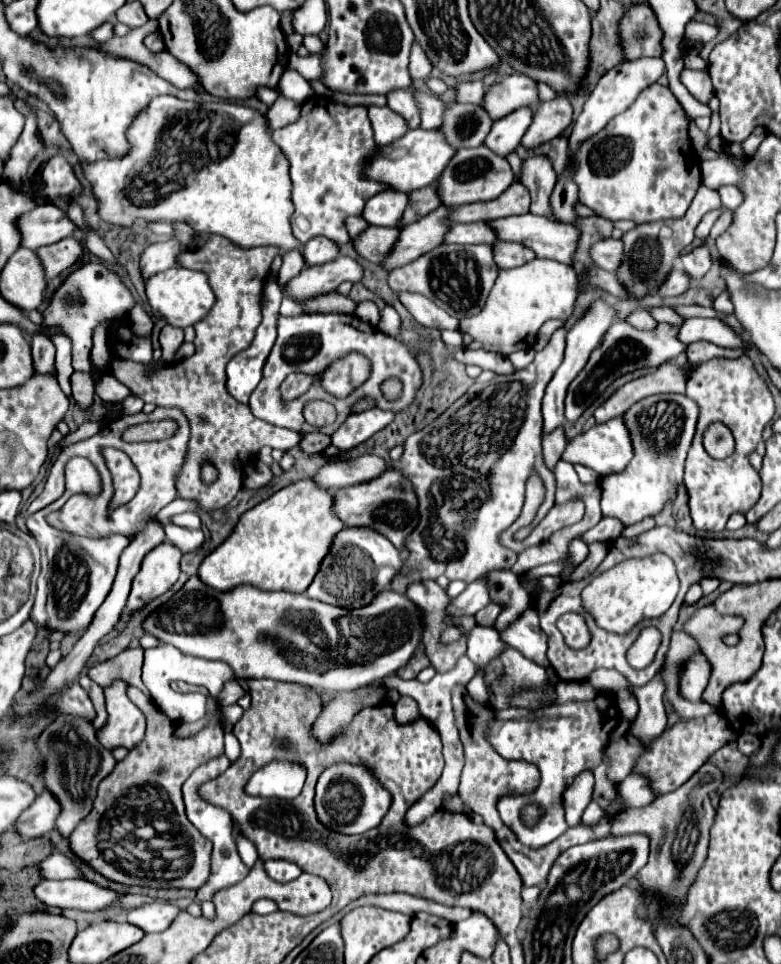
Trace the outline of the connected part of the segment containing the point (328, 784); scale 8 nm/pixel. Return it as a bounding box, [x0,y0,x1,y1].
[315,764,389,834]

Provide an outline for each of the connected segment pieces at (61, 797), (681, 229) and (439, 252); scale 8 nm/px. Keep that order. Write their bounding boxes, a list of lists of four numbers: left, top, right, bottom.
[[37,716,117,838],[617,186,721,300],[389,244,499,318]]

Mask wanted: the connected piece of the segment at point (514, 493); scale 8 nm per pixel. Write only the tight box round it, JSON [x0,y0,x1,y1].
[391,328,565,594]

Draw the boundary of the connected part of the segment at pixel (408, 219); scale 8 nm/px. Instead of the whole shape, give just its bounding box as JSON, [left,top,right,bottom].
[399,184,439,228]

